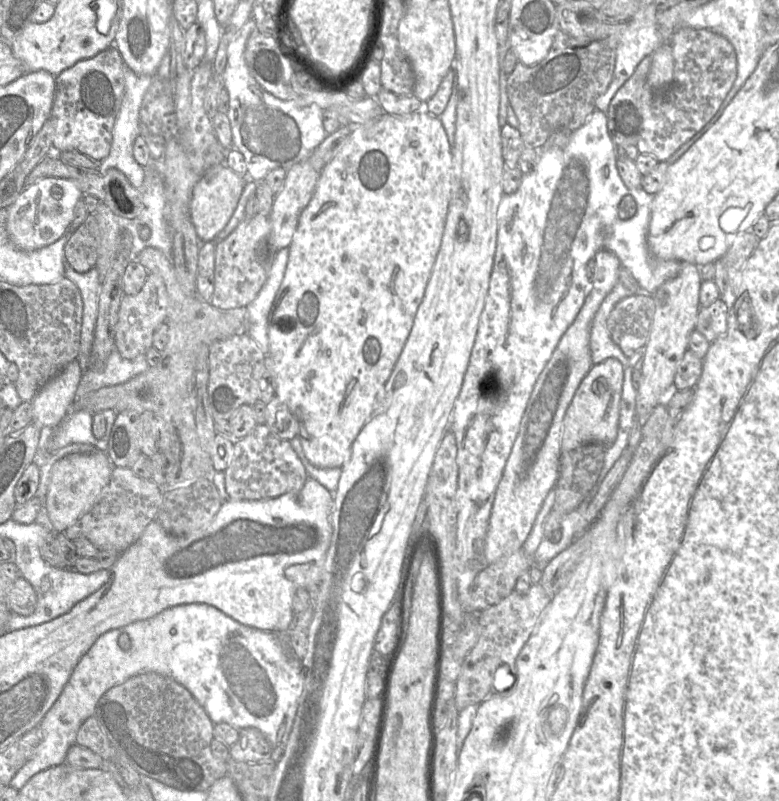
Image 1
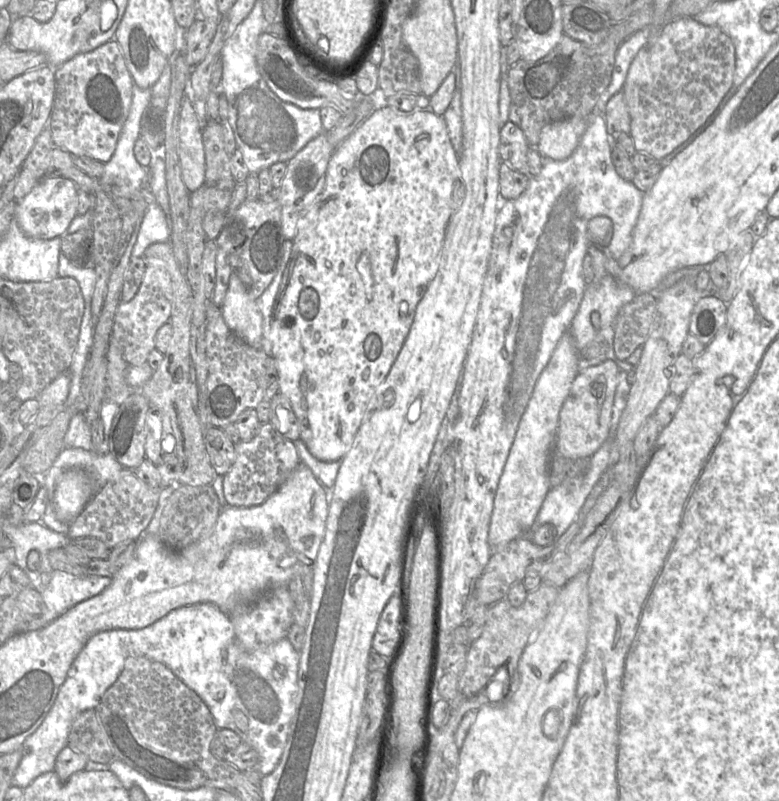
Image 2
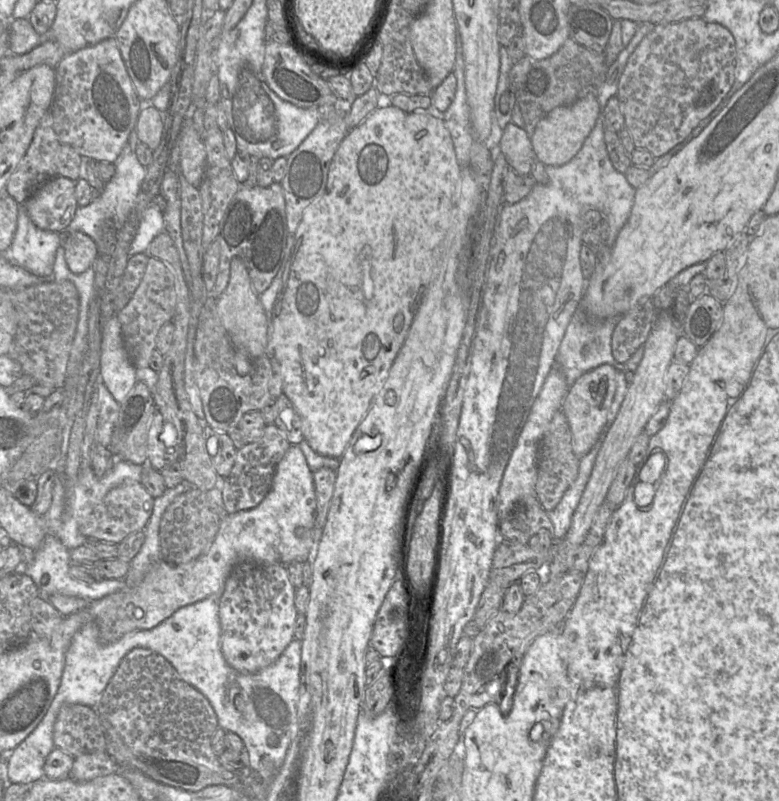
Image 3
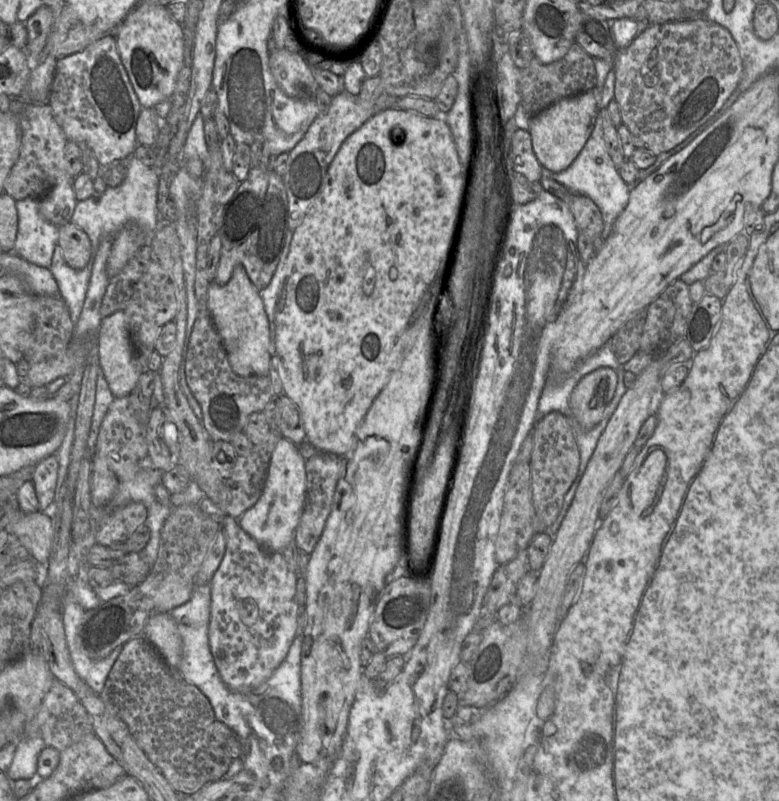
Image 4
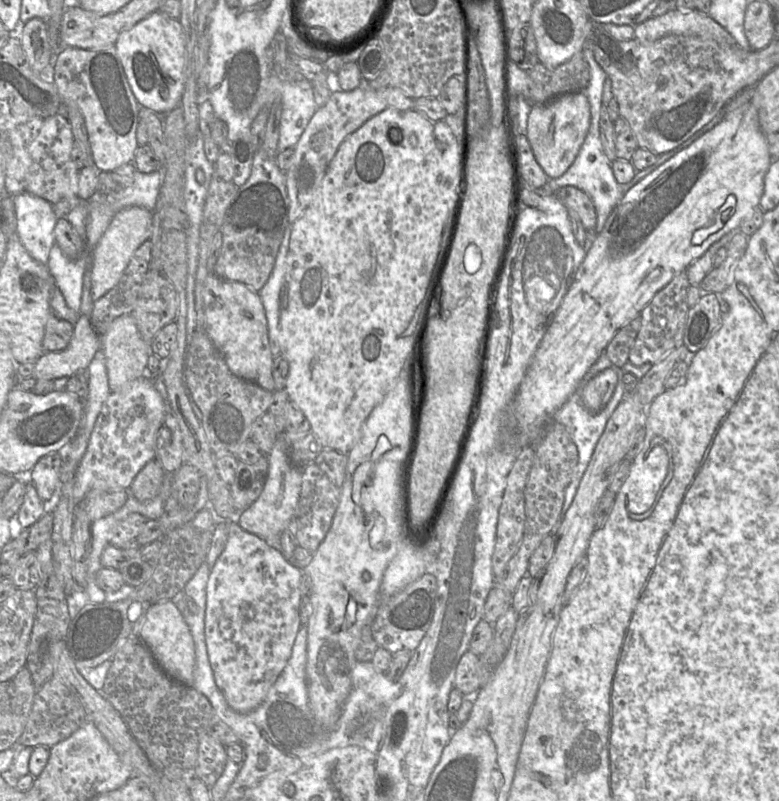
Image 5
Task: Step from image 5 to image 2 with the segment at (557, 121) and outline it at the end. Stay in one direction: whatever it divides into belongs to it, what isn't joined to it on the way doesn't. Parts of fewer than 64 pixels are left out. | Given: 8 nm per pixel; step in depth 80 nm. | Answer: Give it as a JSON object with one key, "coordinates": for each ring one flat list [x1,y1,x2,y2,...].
{"coordinates":[[571,118,546,125,536,149,544,159,562,161,571,156,589,124,589,118]]}

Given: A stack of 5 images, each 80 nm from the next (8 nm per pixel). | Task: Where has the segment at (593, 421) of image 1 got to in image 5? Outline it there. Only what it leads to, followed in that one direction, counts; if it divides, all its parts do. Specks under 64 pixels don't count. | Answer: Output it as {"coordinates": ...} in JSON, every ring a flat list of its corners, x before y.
{"coordinates":[[609,368,591,379,582,390,582,401,590,413,600,412,610,401,618,382,614,368]]}

